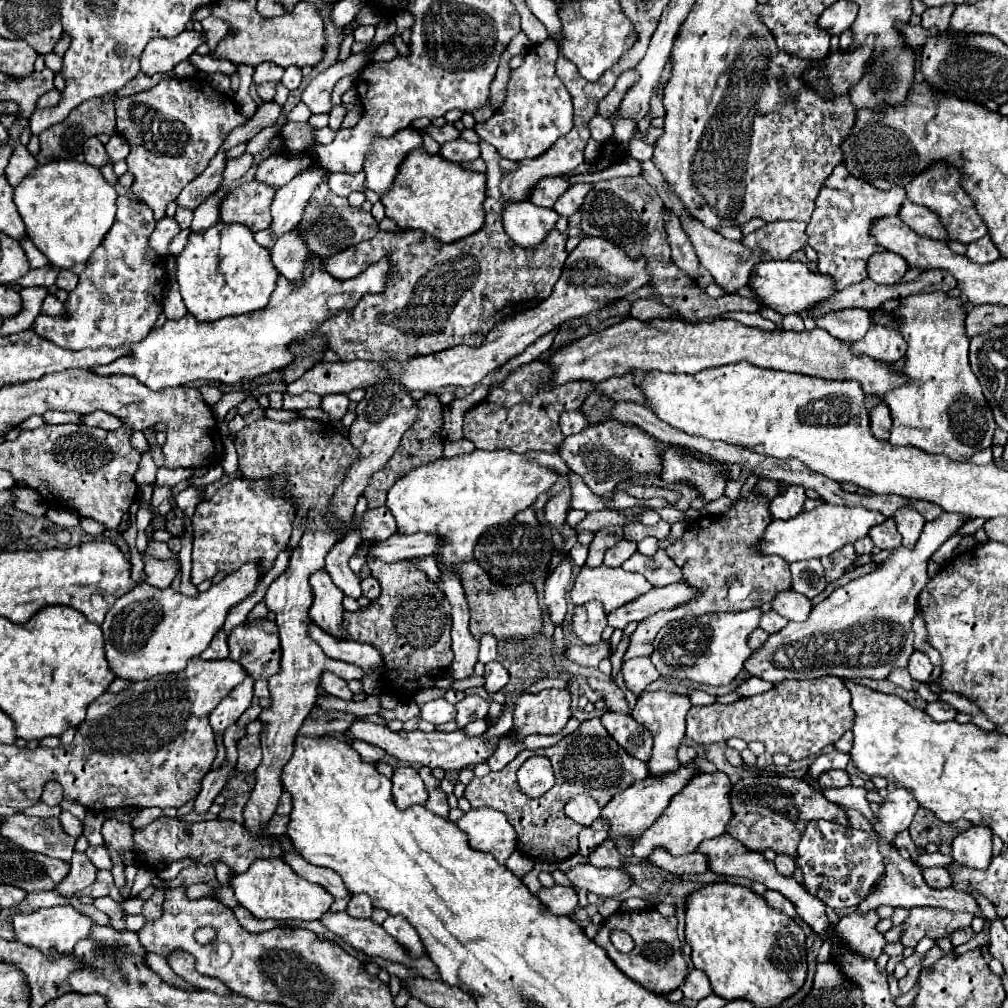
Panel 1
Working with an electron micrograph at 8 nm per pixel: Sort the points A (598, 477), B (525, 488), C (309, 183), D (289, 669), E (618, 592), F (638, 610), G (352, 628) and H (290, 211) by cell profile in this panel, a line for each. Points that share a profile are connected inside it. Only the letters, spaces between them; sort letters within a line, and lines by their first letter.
A
B
C H
D
E
F
G

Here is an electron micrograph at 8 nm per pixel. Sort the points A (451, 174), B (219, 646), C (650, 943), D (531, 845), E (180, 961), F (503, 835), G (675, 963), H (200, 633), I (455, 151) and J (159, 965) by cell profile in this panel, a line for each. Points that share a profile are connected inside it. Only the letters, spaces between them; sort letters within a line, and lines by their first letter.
A
B
C G
D
E
F
H
I
J

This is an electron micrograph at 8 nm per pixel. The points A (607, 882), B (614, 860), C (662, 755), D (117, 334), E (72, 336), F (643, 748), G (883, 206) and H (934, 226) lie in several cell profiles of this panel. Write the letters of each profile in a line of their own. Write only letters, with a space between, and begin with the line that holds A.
A
B
C
D E
F
G
H

